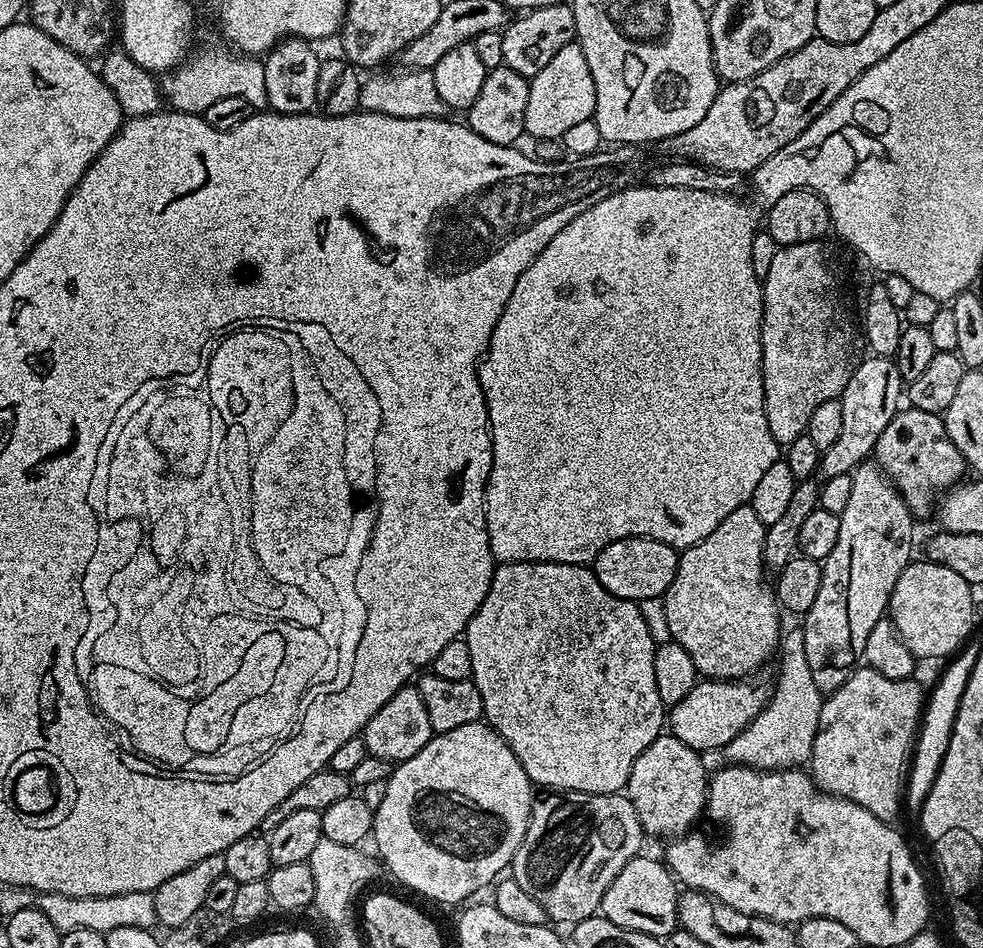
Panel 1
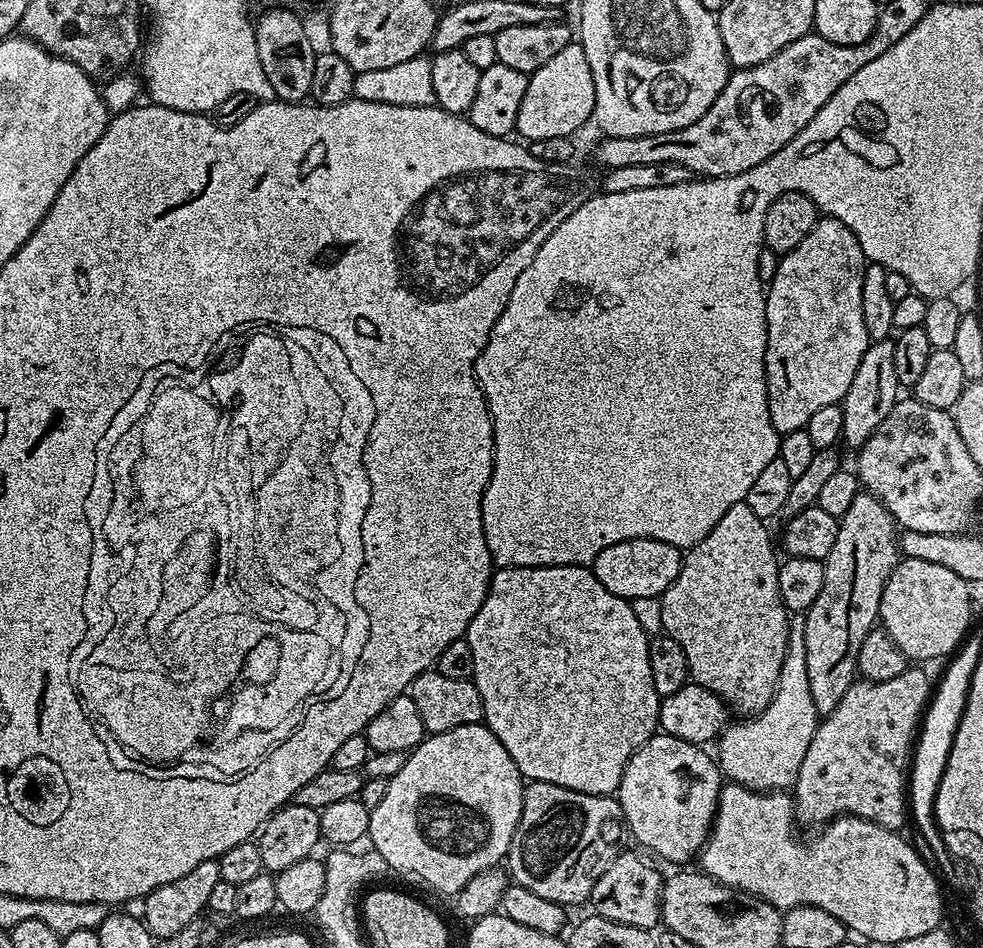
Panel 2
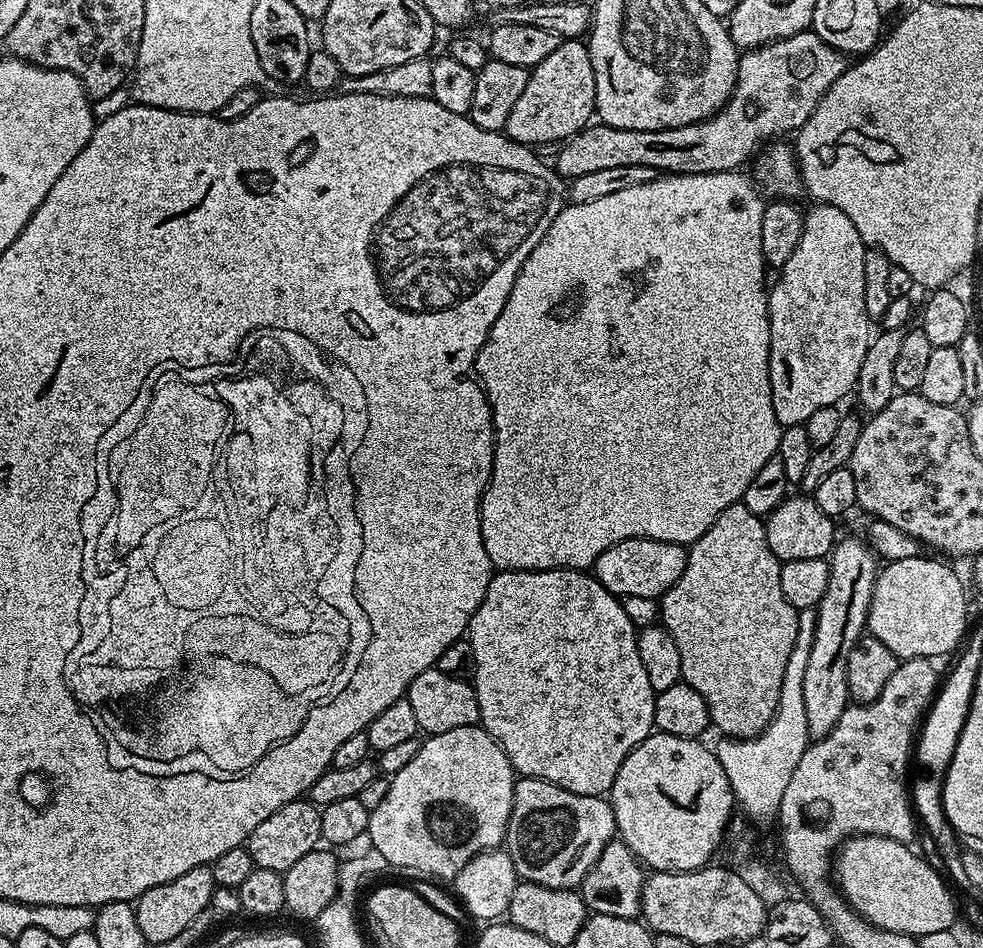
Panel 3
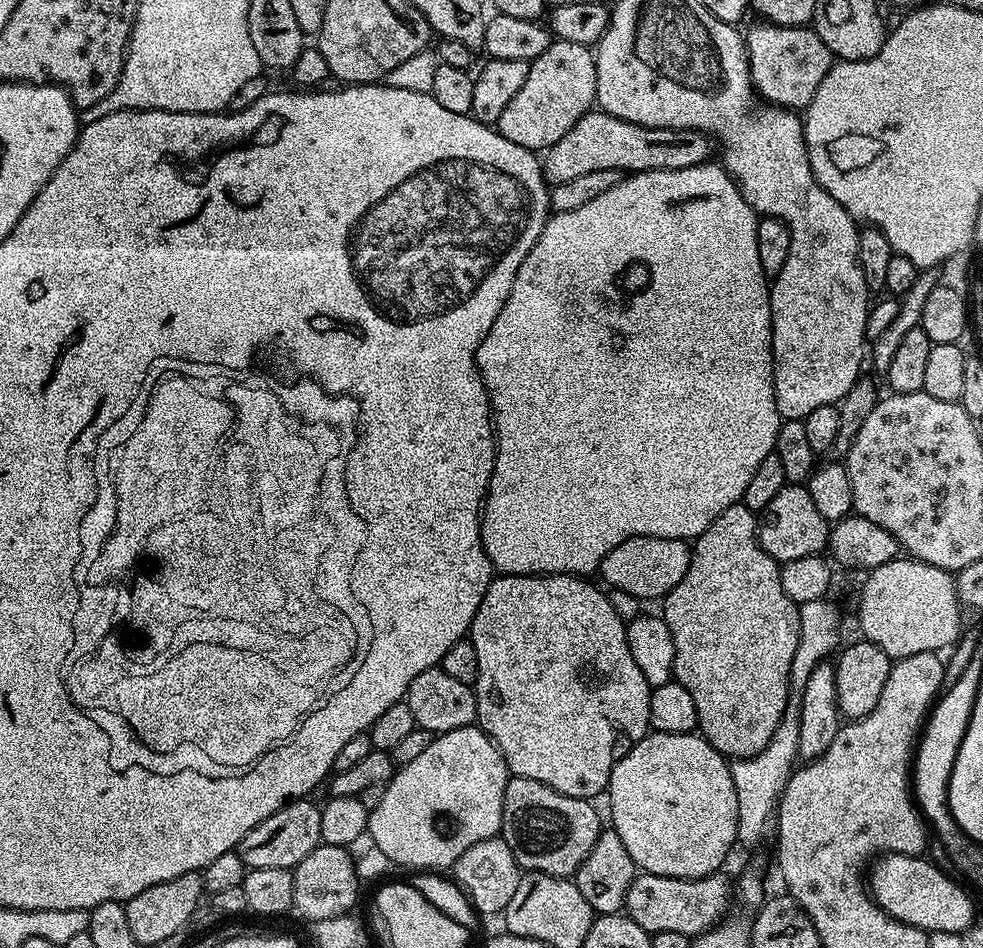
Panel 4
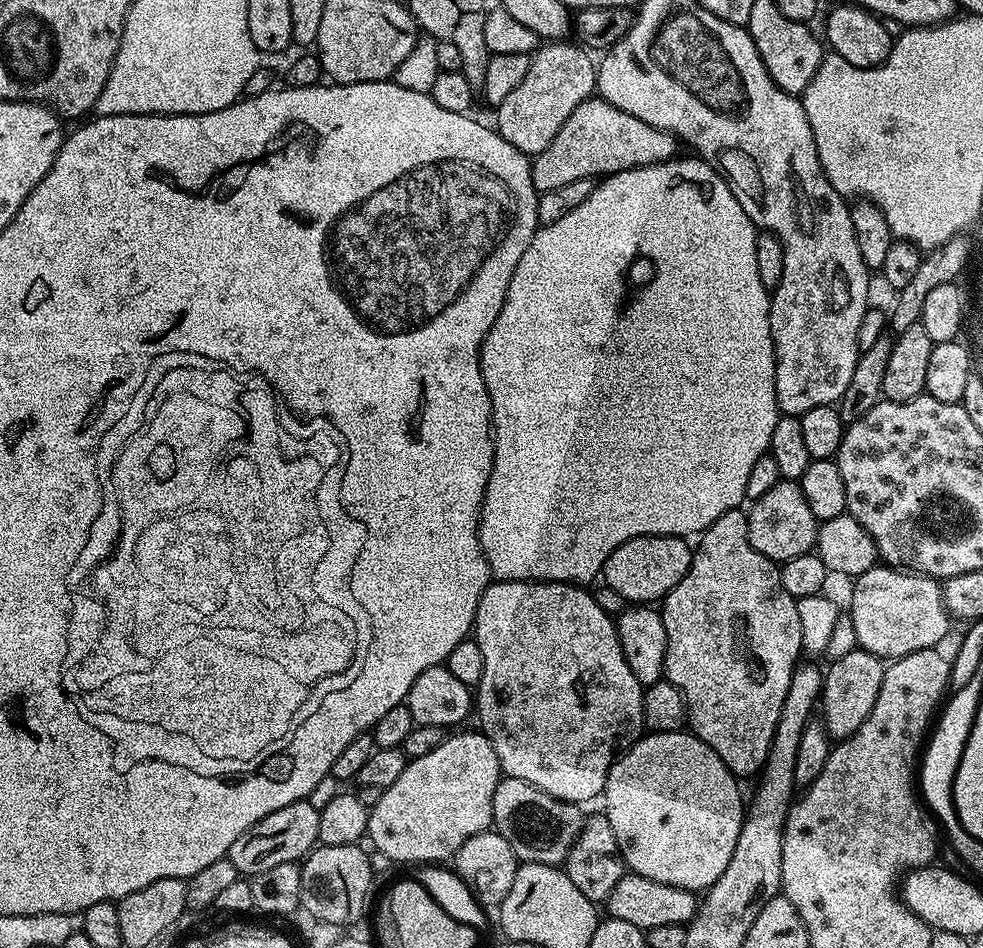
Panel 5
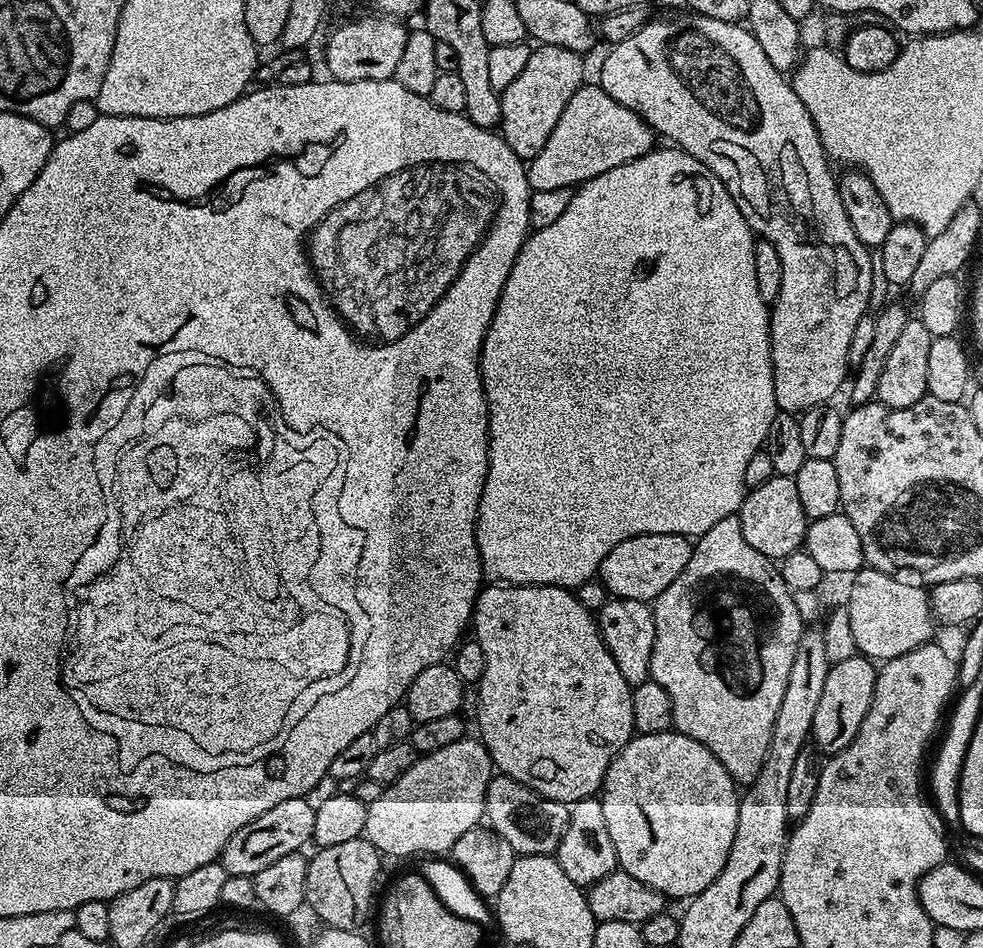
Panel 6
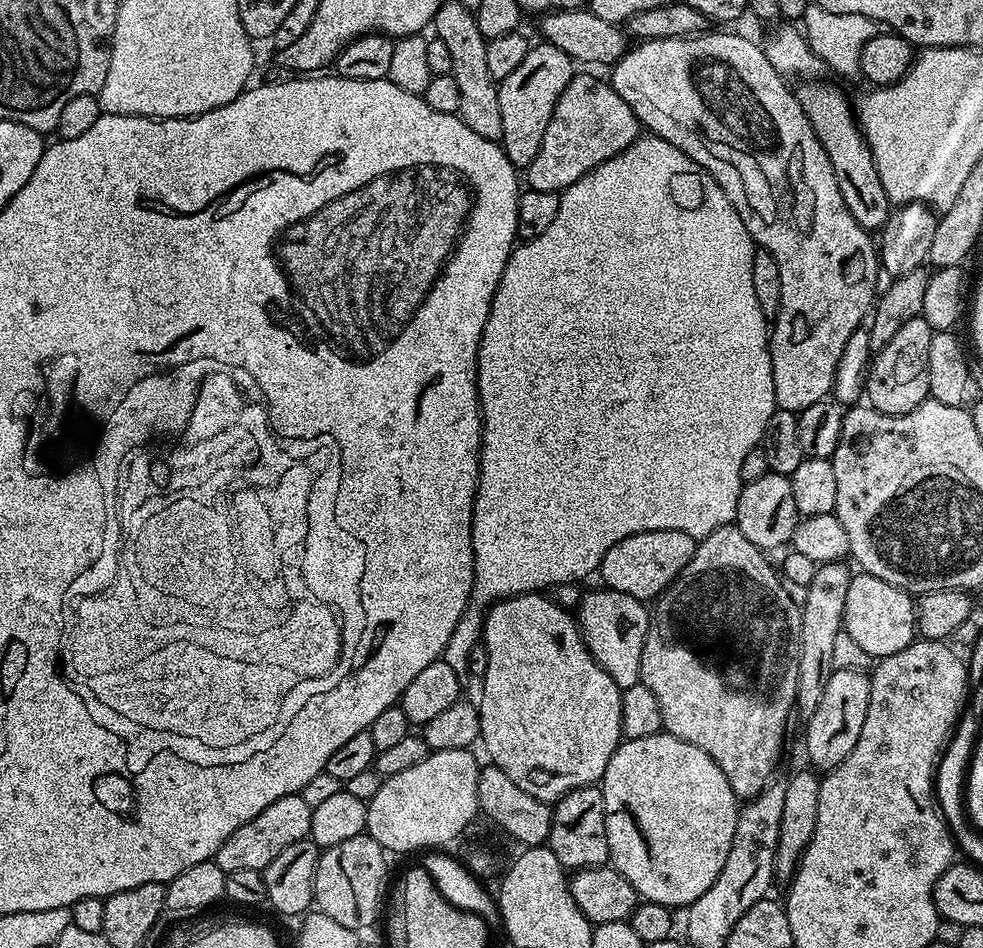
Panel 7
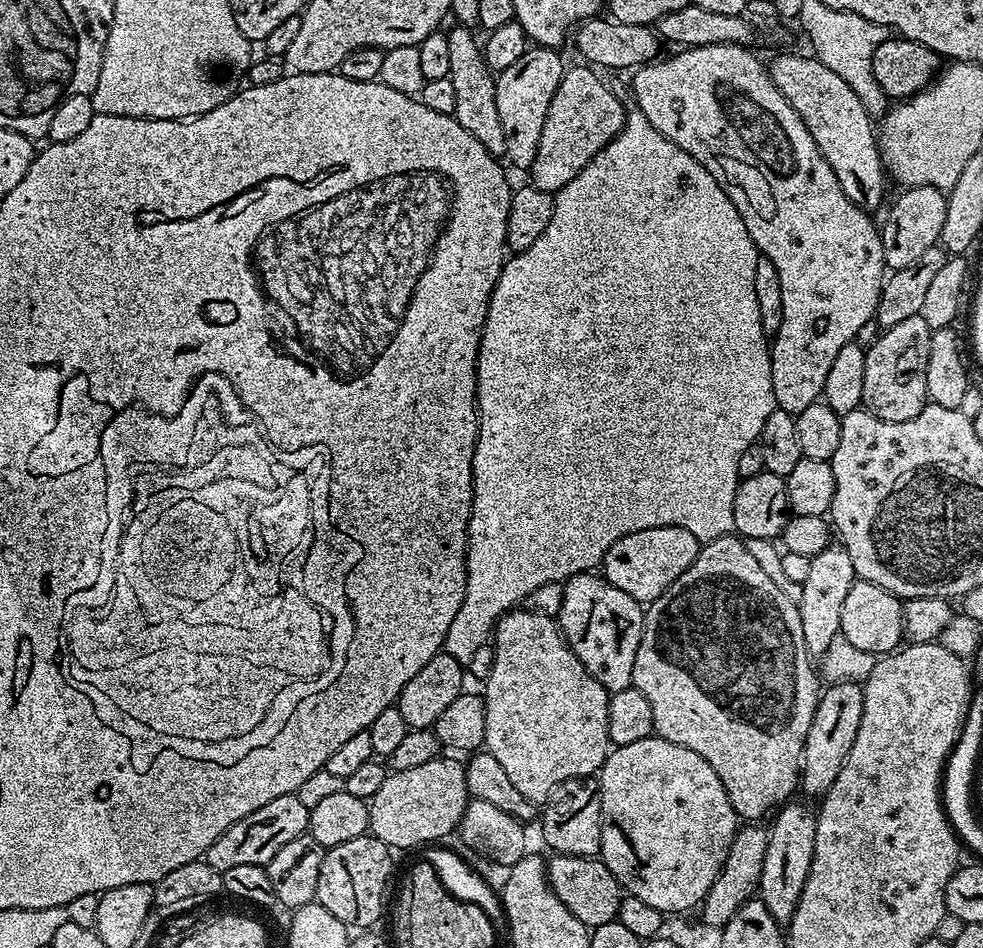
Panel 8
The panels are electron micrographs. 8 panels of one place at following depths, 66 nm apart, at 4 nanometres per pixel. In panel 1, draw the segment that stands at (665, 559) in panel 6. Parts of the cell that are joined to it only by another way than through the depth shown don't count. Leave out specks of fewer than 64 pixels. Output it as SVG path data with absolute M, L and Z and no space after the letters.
M631 536L610 542L610 546L606 546L602 554L598 554L594 571L598 582L602 582L602 586L606 586L610 594L639 602L646 598L663 597L670 582L674 582L679 561L680 552L666 546L666 542L651 540L648 536Z

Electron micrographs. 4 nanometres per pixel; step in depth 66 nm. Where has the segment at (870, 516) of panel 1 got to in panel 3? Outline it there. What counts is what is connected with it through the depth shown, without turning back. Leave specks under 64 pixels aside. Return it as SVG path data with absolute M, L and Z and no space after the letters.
M852 536L849 540L841 539L832 549L830 563L830 582L826 582L826 594L822 594L820 603L816 605L816 629L814 642L810 651L810 662L807 663L803 677L803 702L806 705L807 729L812 742L826 738L834 726L838 726L838 718L850 706L848 683L846 682L846 662L850 658L850 650L865 635L868 626L868 611L874 594L874 582L878 571L878 557L867 543Z

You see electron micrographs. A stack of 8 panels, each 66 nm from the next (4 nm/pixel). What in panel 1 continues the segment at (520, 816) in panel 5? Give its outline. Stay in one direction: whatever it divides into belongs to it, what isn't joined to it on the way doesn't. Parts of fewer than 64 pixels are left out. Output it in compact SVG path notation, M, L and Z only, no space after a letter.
M559 790L540 795L533 799L526 834L512 859L510 876L539 902L549 921L575 926L599 913L606 886L628 860L641 855L646 833L627 795Z

